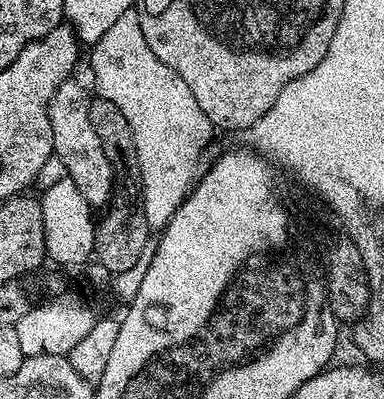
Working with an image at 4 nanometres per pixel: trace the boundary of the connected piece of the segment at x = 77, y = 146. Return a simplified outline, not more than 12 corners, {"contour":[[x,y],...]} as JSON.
{"contour":[[70,80],[49,101],[53,152],[92,208],[110,205],[115,164]]}

